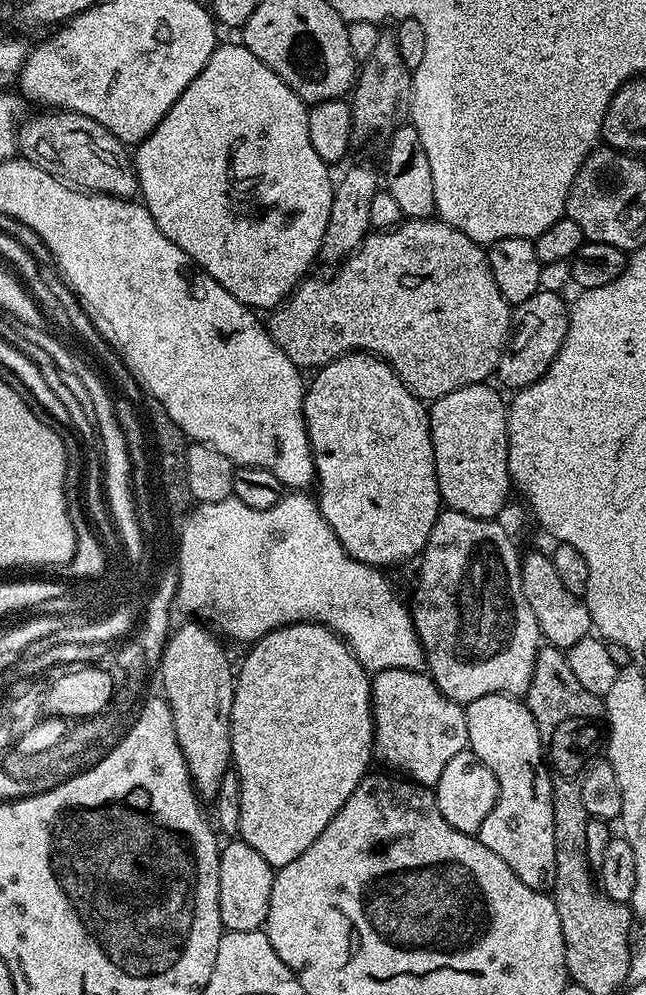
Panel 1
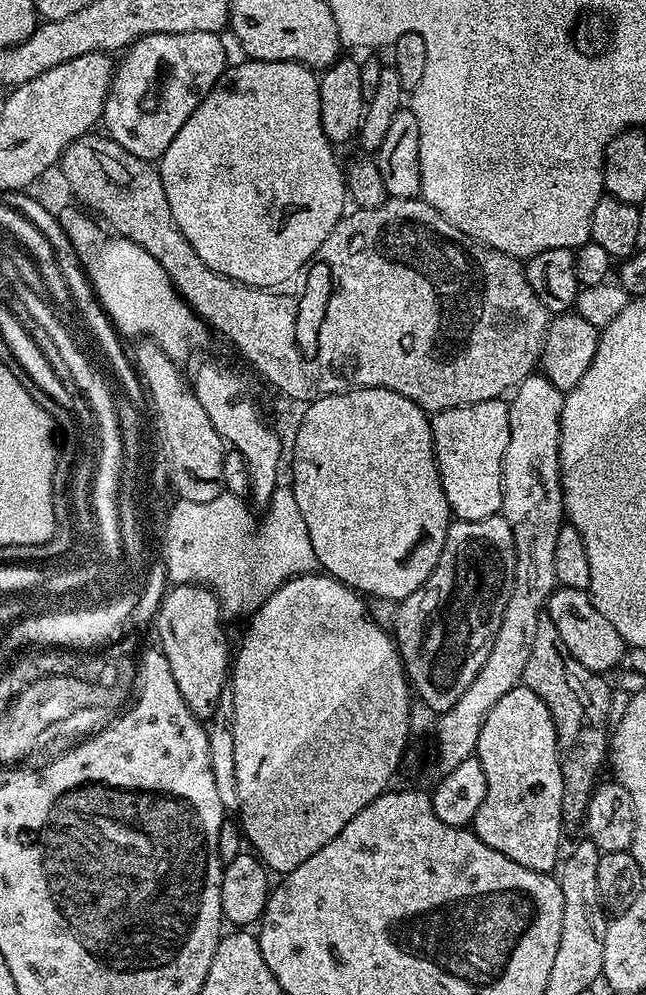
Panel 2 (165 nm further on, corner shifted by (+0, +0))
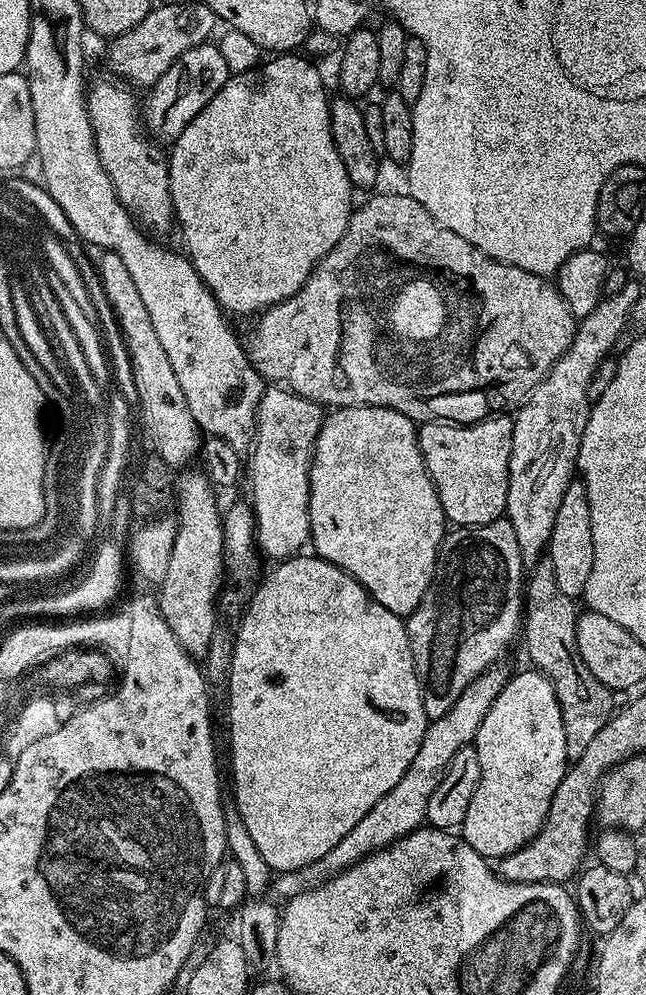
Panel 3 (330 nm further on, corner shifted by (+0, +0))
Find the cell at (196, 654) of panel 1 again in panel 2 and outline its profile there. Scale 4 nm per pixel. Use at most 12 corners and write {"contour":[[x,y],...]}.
{"contour":[[178,584],[154,619],[186,706],[212,719],[230,678],[211,588]]}

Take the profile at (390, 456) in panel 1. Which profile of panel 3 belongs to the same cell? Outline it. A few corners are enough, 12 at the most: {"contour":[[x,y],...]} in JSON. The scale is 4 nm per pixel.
{"contour":[[356,404],[312,451],[315,555],[401,618],[446,535],[417,421]]}

